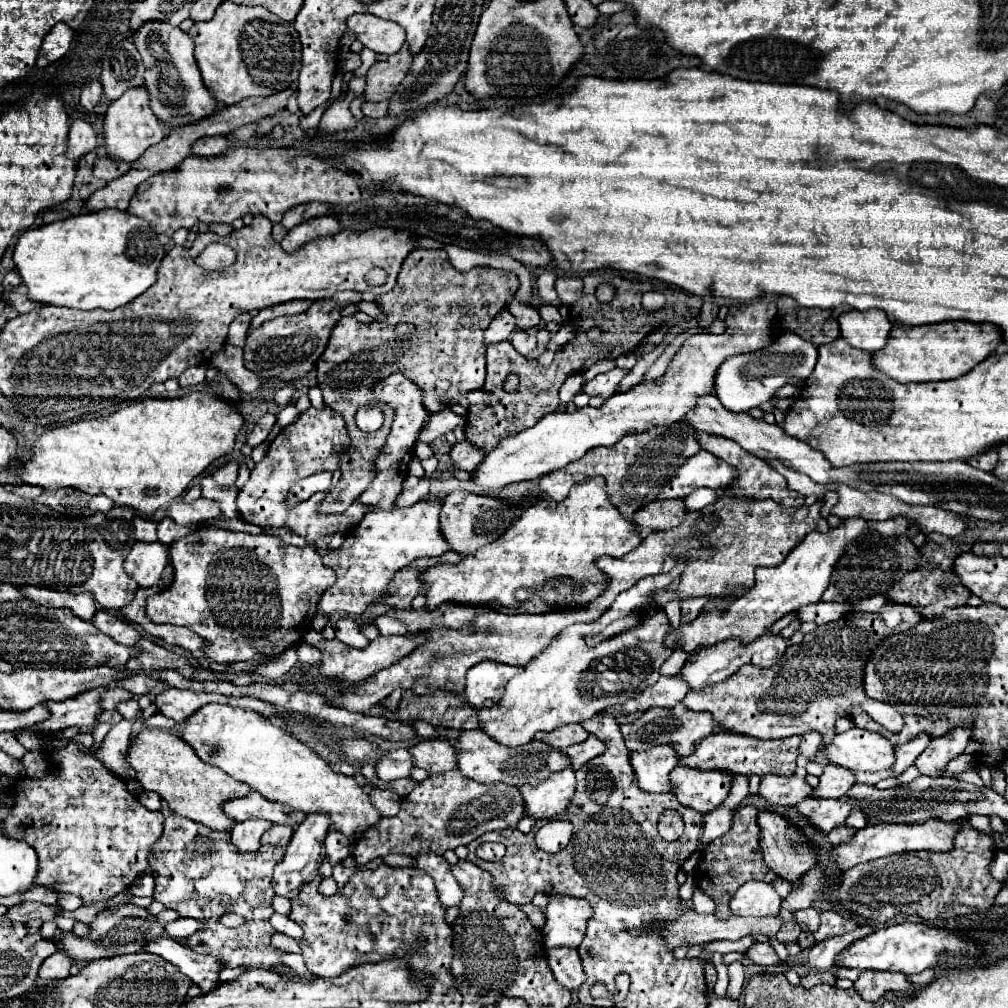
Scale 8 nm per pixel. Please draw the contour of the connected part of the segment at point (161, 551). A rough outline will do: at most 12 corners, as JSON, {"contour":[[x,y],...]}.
{"contour":[[136,542],[124,570],[140,588],[158,584],[168,546]]}

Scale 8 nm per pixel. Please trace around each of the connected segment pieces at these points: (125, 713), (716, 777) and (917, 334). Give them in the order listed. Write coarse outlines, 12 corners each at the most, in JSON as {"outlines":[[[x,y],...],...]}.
{"outlines":[[[136,700],[120,702],[116,710],[126,720],[140,722],[142,710]],[[676,766],[678,800],[698,812],[718,808],[732,774]],[[966,320],[894,326],[874,366],[898,382],[954,380],[1002,330]]]}

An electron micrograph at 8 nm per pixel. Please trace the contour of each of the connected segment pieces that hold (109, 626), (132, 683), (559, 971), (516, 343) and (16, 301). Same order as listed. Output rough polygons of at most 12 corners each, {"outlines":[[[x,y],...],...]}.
{"outlines":[[[108,610],[92,622],[118,644],[134,646],[142,638],[132,622]],[[146,672],[122,678],[118,686],[134,694],[146,694],[158,680]],[[546,950],[554,978],[578,990],[586,974],[576,950]],[[524,330],[512,334],[512,346],[528,356],[536,348],[536,336]],[[24,284],[6,290],[4,296],[20,314],[42,306],[28,300]]]}

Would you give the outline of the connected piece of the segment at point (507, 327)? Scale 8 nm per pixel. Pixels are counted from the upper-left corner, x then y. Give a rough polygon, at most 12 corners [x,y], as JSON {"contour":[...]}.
{"contour":[[508,308],[486,328],[486,344],[508,340],[516,320]]}

